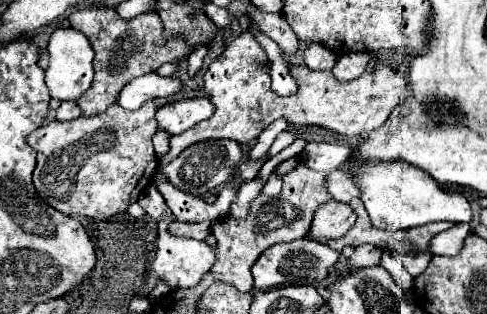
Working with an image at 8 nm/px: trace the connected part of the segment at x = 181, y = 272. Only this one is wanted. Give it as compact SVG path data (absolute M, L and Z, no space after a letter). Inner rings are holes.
M162 218L158 223L155 258L151 260L151 264L147 268L147 280L143 280L143 284L135 290L137 296L149 296L153 292L153 288L159 284L159 280L167 282L169 288L193 288L193 286L197 286L201 282L203 274L209 272L211 264L215 262L215 248L209 248L201 240L171 236L167 232L167 224L169 224L167 218Z

